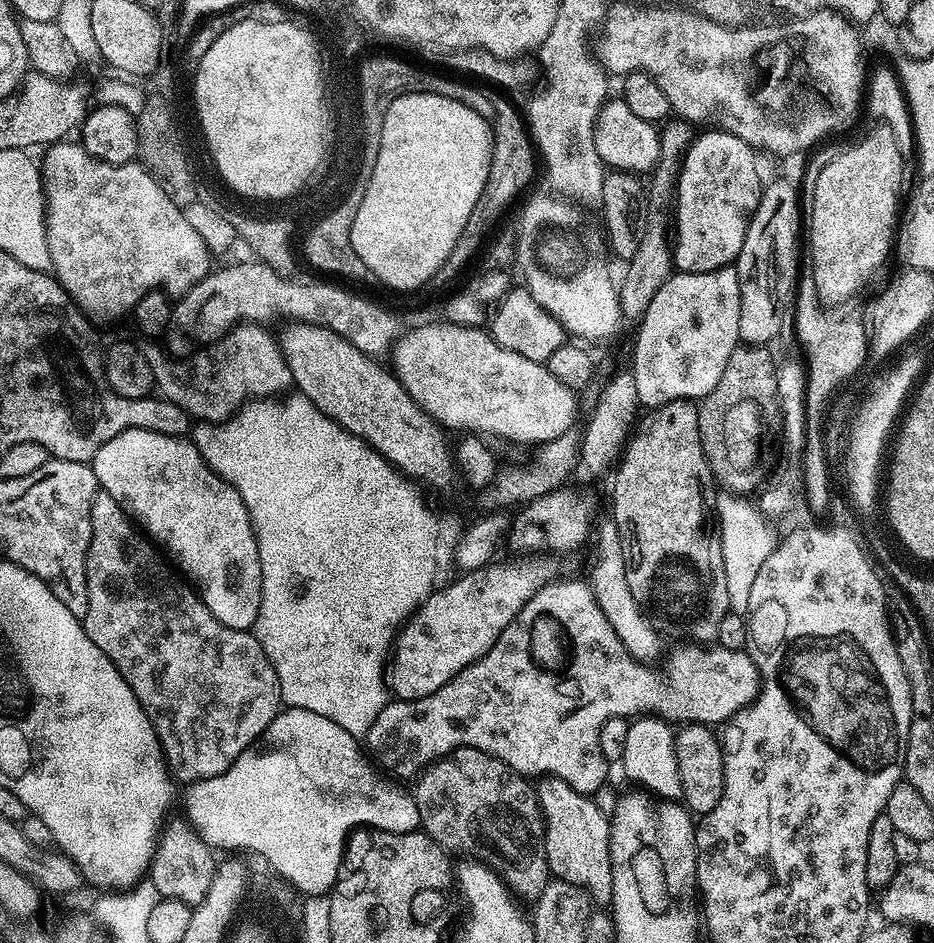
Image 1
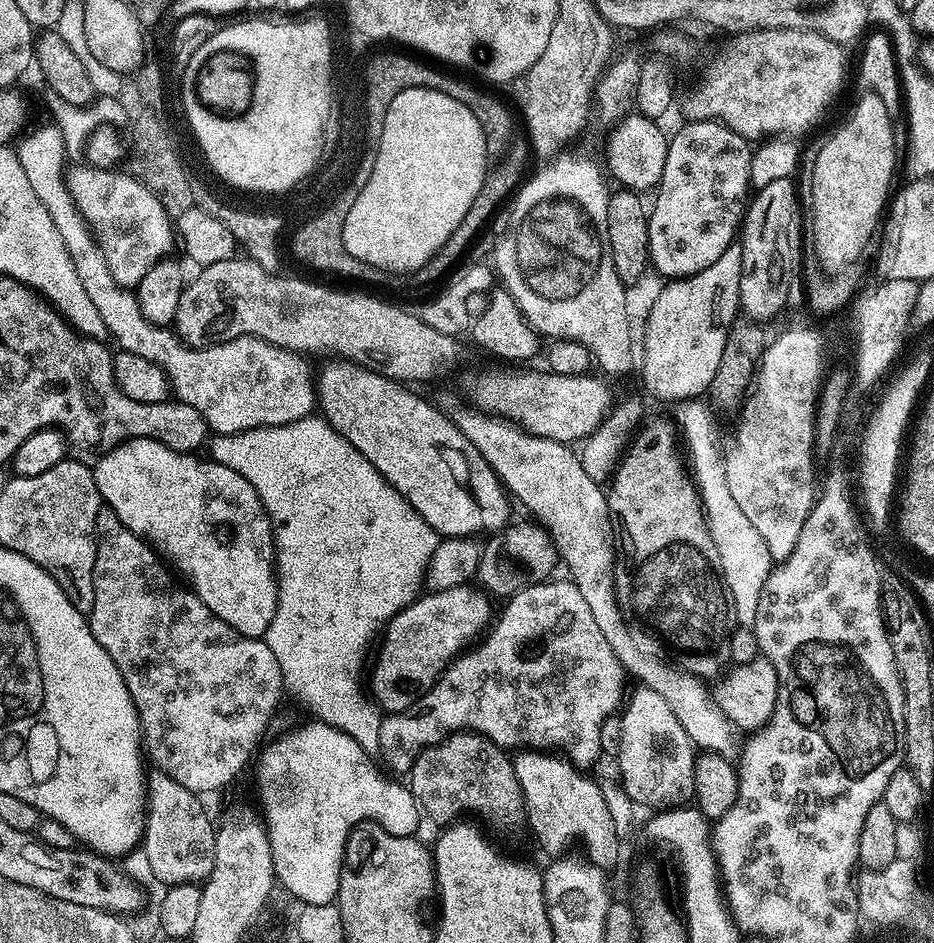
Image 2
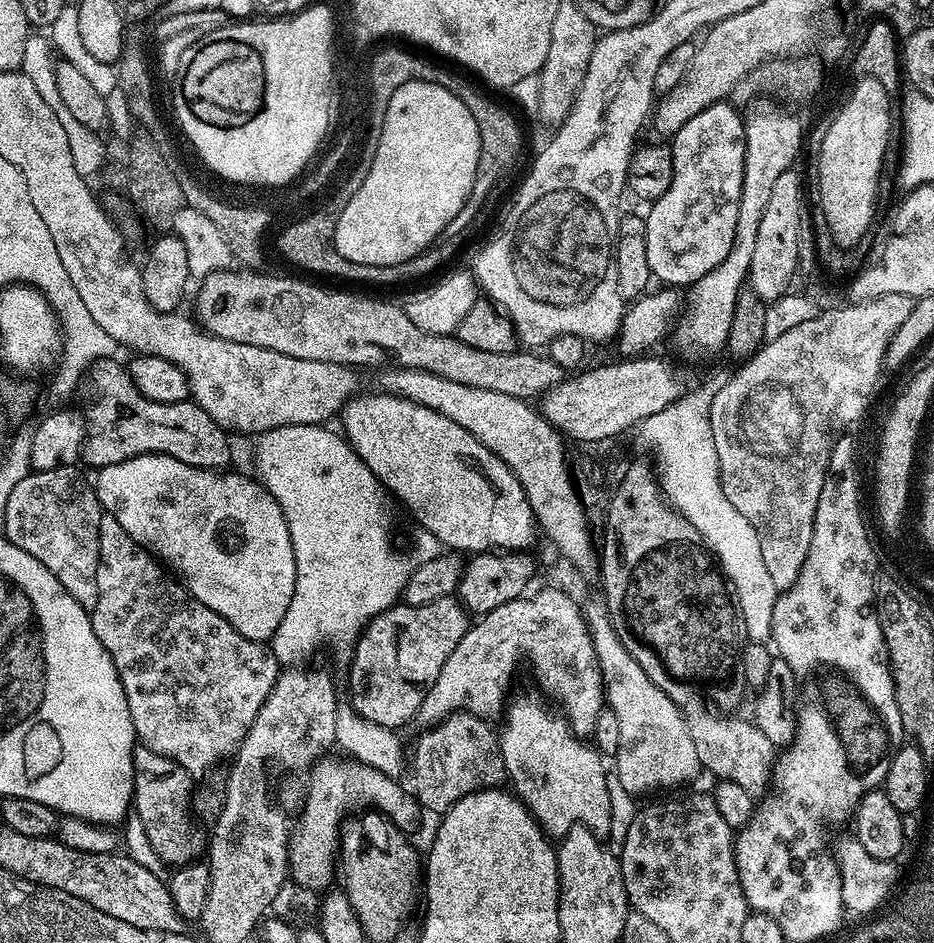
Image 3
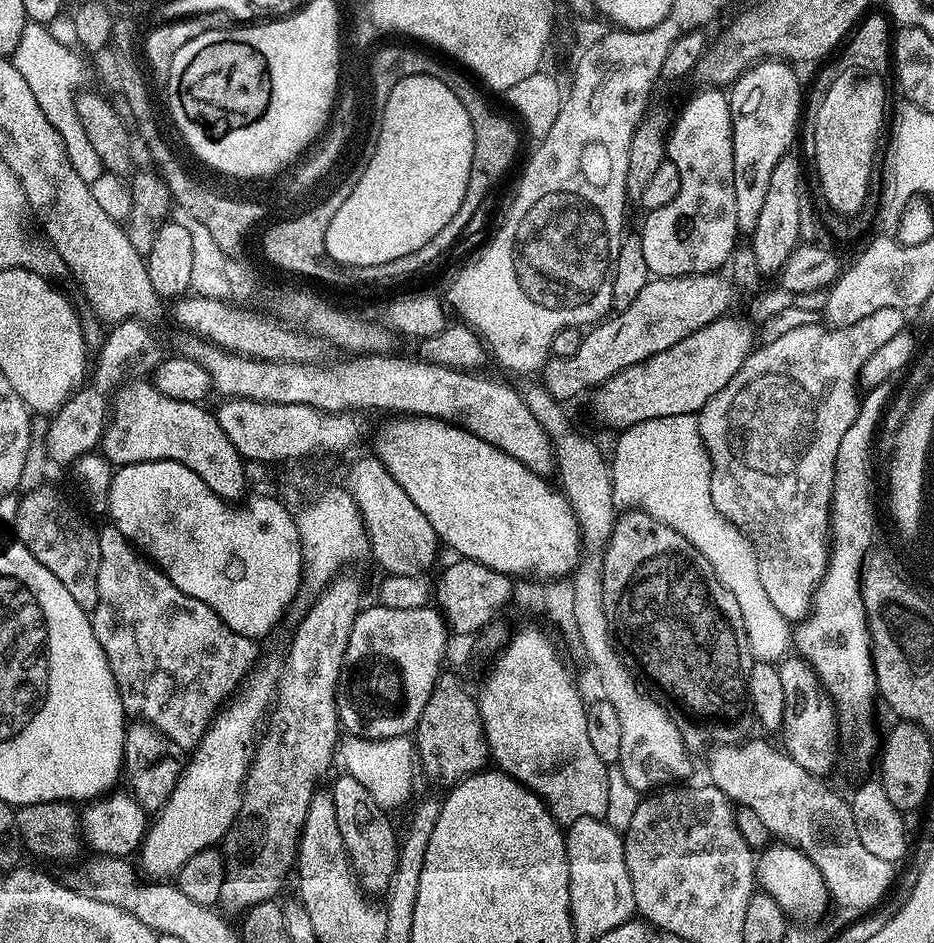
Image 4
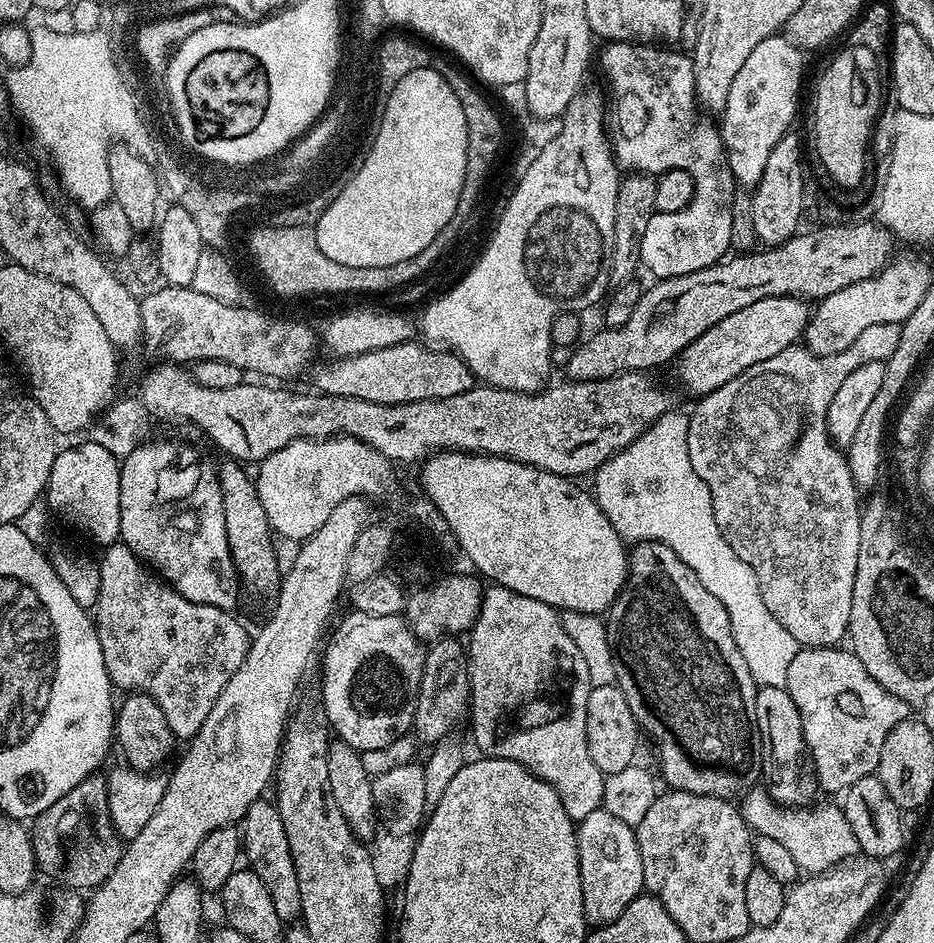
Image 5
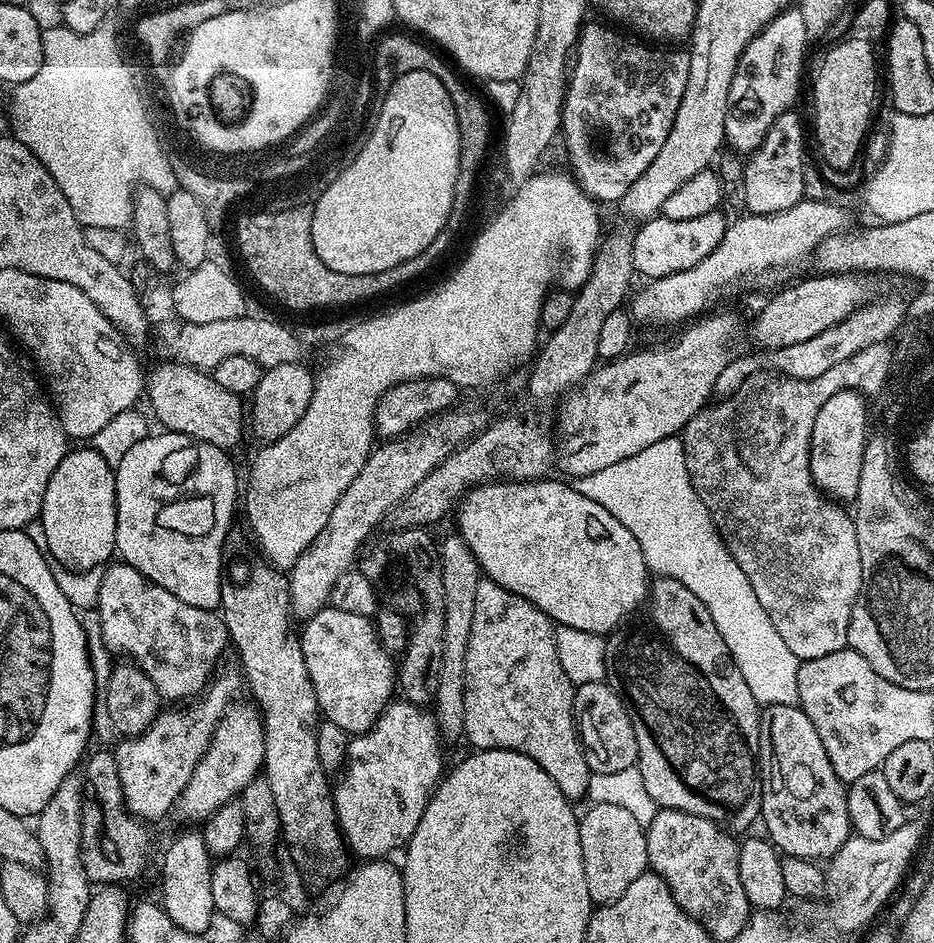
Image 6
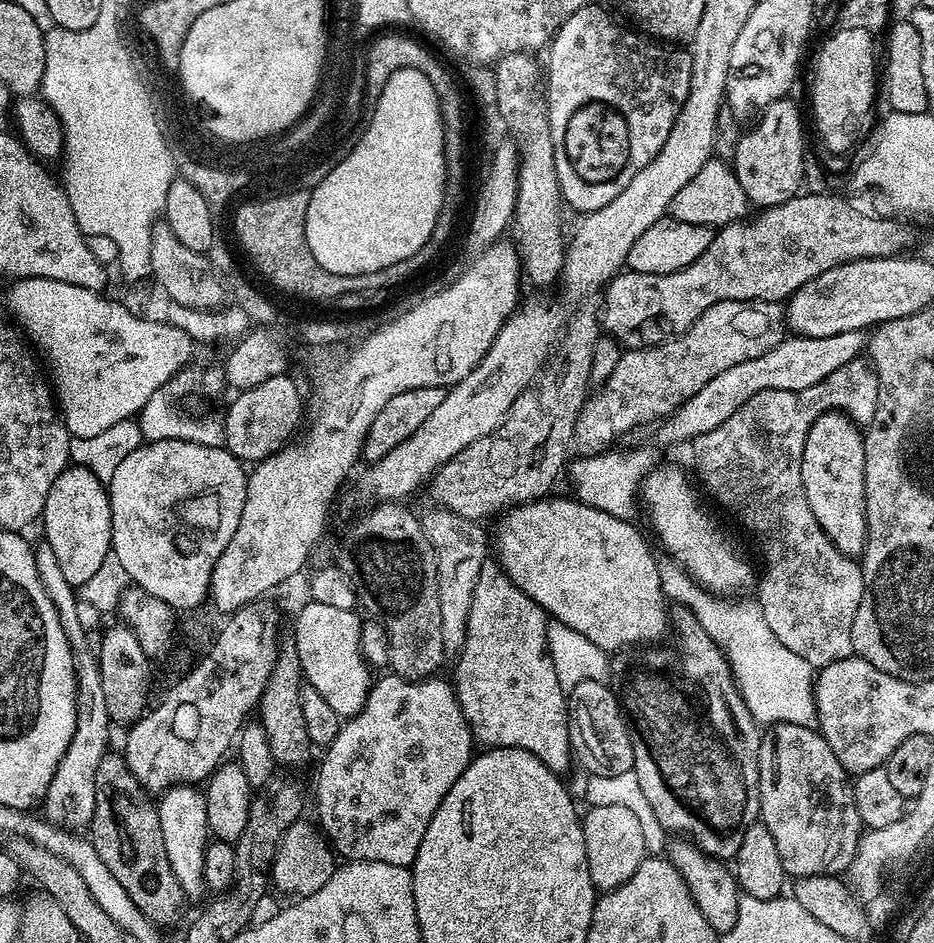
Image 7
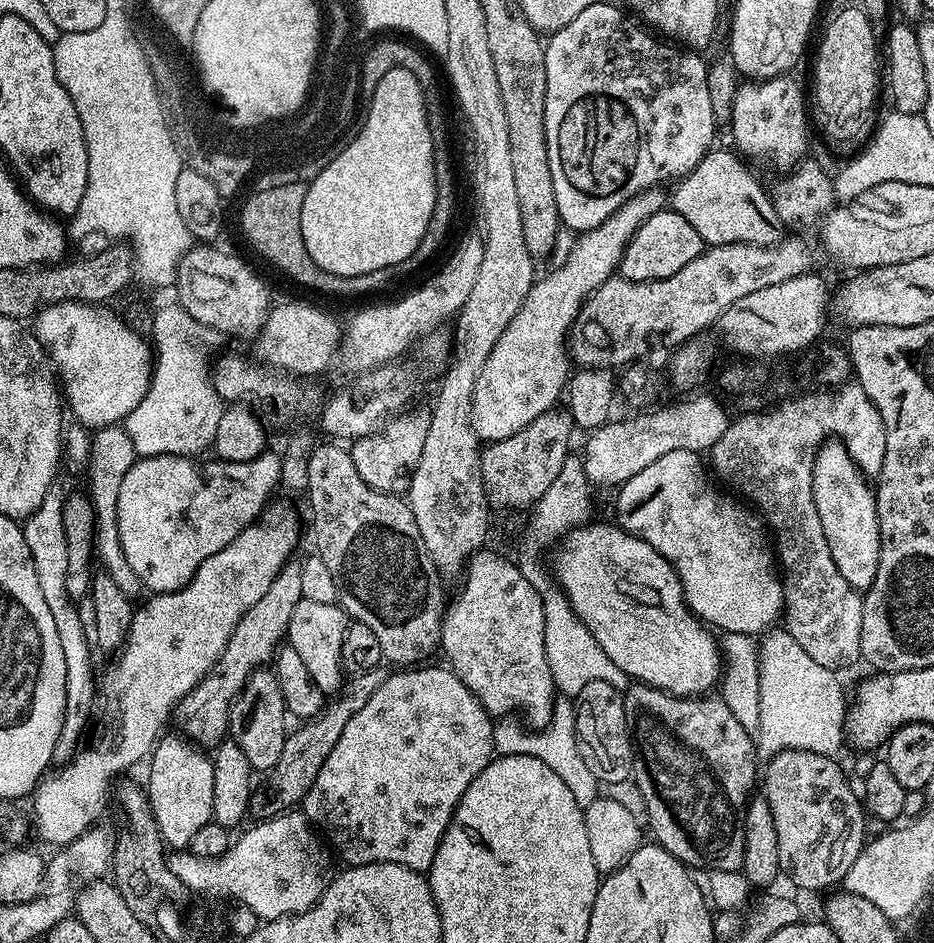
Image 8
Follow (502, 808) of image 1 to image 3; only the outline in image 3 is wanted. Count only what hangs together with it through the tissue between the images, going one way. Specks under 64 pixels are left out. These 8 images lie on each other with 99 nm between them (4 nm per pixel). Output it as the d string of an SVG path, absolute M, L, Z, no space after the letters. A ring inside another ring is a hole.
M455 712L442 723L421 731L416 749L410 752L414 795L421 807L437 814L453 808L462 798L482 788L498 788L505 783L504 759L499 735L493 725L469 712Z

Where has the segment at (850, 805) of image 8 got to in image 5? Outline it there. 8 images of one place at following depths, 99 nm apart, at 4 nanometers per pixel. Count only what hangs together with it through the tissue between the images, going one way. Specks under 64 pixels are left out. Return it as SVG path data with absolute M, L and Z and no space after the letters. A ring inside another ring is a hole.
M776 686L757 687L754 698L755 731L758 744L764 751L764 760L768 763L768 780L772 783L770 795L781 806L808 806L813 803L818 785L813 773L806 770L806 749L802 734L802 718L790 698L788 689Z

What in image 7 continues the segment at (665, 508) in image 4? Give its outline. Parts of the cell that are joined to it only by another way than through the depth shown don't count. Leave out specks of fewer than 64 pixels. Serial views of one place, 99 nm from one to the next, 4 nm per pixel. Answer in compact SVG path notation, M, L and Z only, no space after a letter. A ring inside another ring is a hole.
M648 448L620 454L616 453L616 450L609 450L594 456L573 459L567 465L566 476L572 479L572 488L576 491L573 492L575 499L619 520L631 521L636 512L636 504L638 508L638 493L644 478L657 464L655 454ZM675 562L660 564L660 588L665 597L677 605L690 609L702 622L702 630L714 638L714 642L724 652L728 665L732 667L732 674L736 677L736 687L740 689L742 698L750 710L750 714L756 719L757 725L771 726L773 724L816 724L816 694L814 691L814 669L806 662L806 658L798 658L794 650L786 650L774 630L766 623L766 614L762 614L759 603L755 599L740 600L744 598L721 598L708 589L701 587L688 573Z

